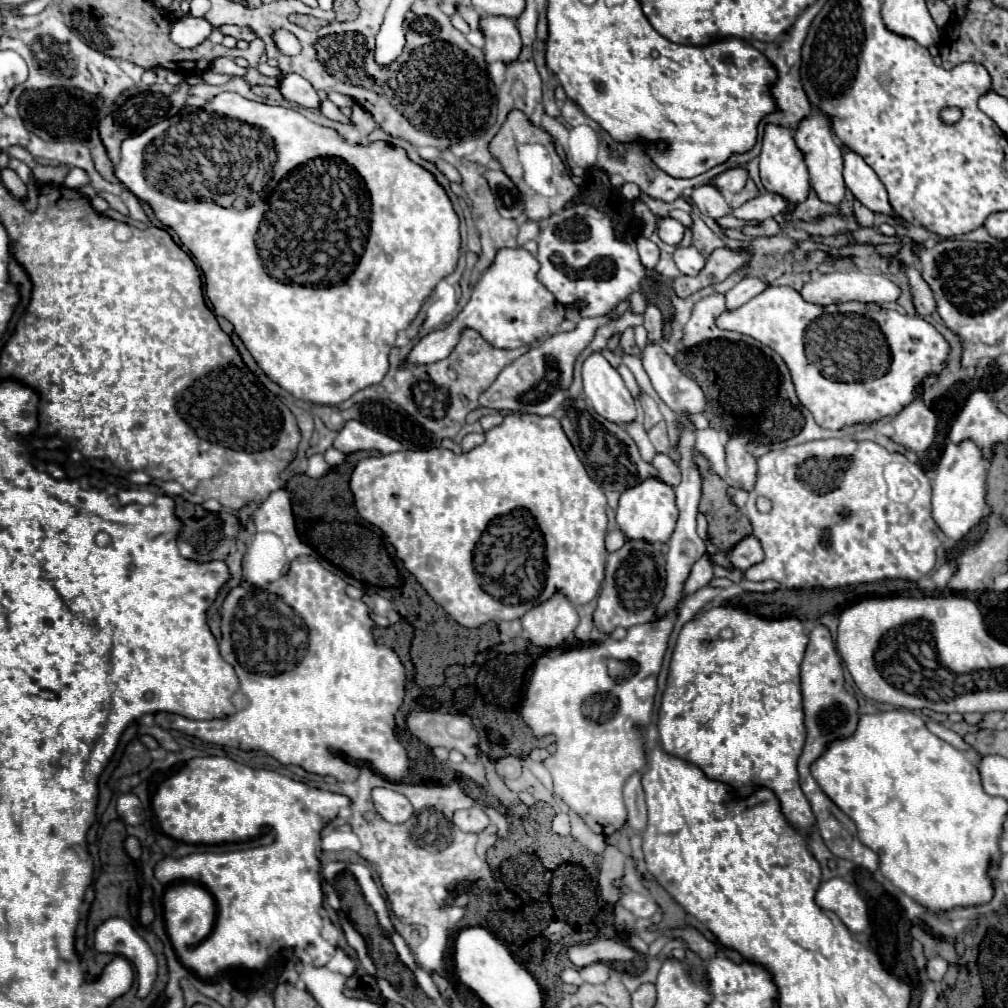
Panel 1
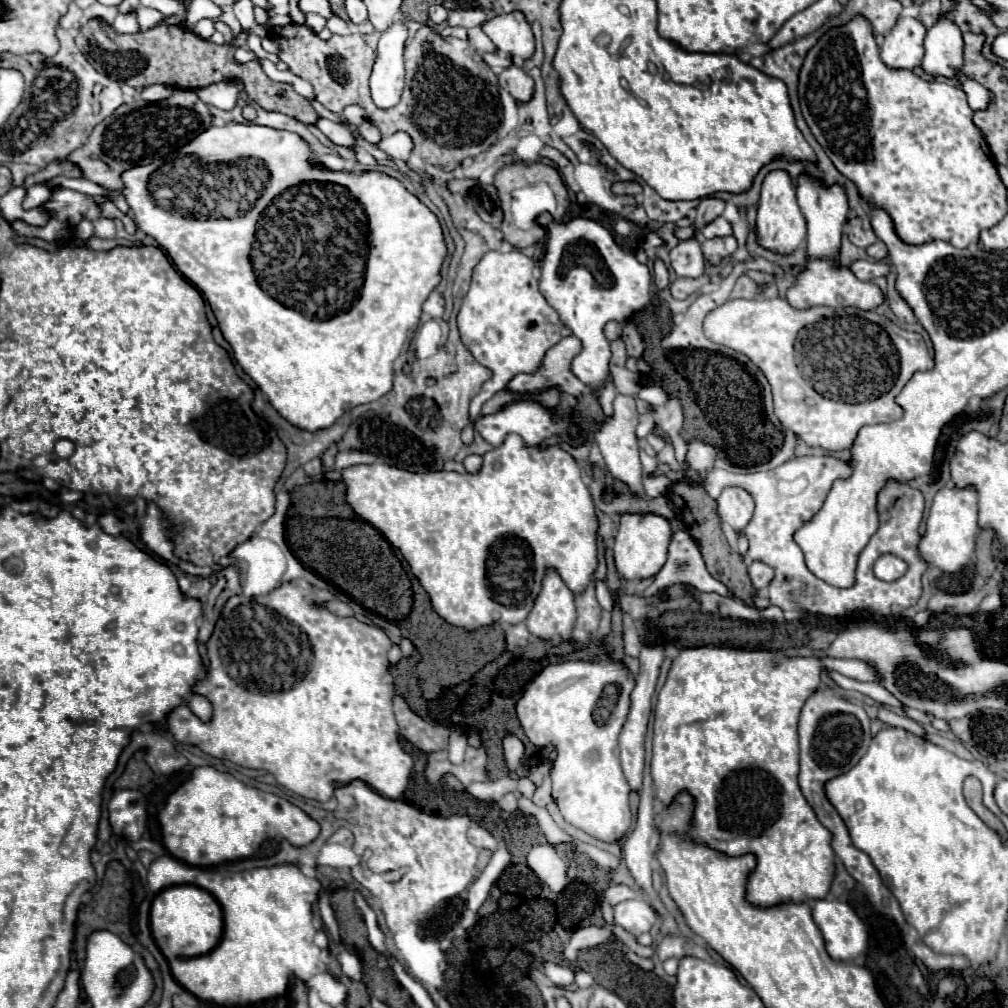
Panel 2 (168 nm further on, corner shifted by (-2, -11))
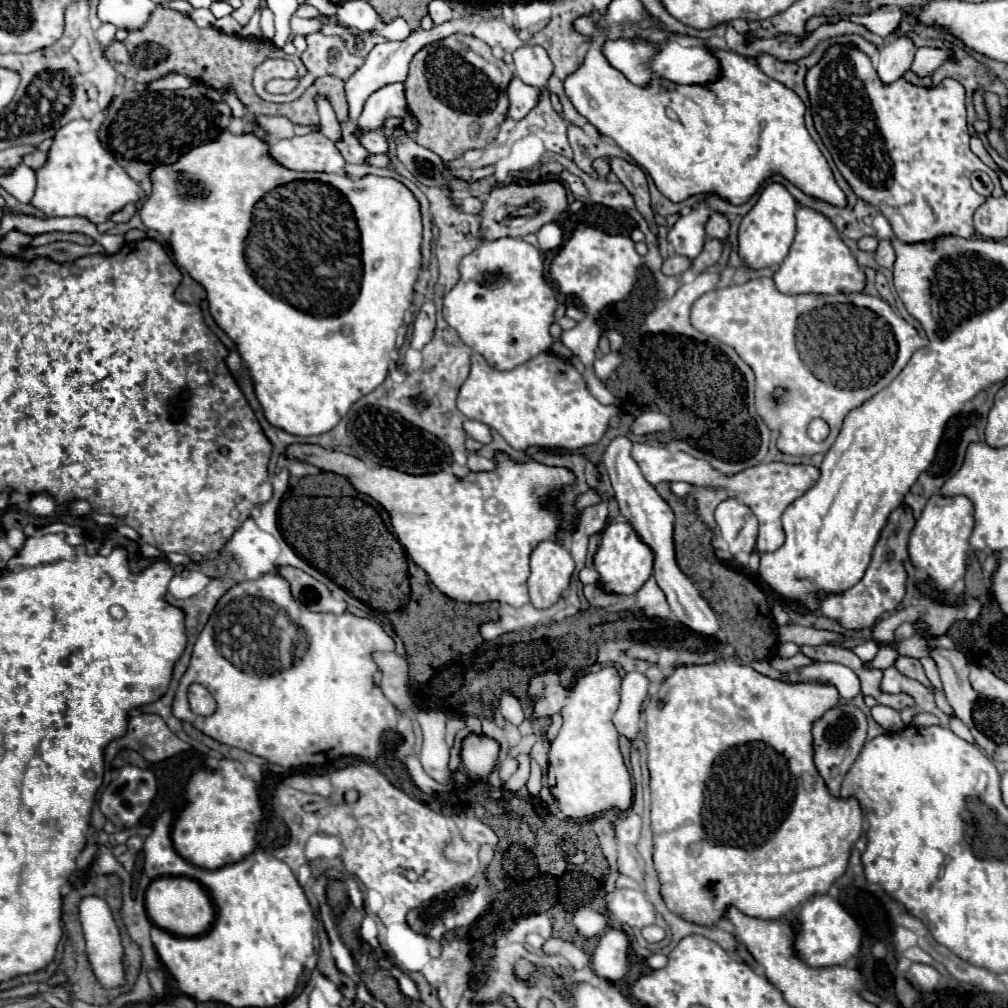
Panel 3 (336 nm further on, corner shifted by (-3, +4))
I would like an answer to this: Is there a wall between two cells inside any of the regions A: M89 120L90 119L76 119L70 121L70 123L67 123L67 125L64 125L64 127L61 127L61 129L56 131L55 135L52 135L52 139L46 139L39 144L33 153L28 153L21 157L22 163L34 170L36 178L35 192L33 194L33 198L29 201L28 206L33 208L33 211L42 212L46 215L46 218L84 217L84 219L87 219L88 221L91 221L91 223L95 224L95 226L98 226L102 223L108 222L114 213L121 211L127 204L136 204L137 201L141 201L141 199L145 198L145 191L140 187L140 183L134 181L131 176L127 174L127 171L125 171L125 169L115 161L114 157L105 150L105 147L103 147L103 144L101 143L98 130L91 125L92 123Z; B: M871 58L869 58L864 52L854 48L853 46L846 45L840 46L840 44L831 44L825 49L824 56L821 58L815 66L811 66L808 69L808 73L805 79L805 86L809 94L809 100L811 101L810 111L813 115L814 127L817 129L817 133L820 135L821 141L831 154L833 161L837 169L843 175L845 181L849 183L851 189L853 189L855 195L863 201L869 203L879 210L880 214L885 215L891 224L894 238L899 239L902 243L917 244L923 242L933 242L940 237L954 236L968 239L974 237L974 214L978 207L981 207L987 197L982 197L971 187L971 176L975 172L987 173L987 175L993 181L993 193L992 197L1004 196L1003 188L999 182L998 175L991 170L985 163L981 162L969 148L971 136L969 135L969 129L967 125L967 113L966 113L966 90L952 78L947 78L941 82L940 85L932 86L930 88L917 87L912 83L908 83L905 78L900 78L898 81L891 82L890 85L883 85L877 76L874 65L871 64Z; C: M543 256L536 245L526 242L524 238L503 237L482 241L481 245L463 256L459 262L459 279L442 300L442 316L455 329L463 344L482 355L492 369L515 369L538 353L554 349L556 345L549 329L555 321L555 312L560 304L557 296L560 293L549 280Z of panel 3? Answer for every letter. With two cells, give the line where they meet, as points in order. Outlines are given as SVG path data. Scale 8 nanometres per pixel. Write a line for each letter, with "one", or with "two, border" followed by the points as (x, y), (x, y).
A: two, border (52, 139), (44, 162), (34, 170)
B: one
C: one

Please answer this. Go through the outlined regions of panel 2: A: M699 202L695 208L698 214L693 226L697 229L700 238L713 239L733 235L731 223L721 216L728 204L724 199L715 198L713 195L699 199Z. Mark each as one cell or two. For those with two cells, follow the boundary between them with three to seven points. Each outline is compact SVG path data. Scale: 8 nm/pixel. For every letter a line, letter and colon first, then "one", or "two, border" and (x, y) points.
A: two, border (720, 216), (718, 215), (712, 219), (698, 232)

